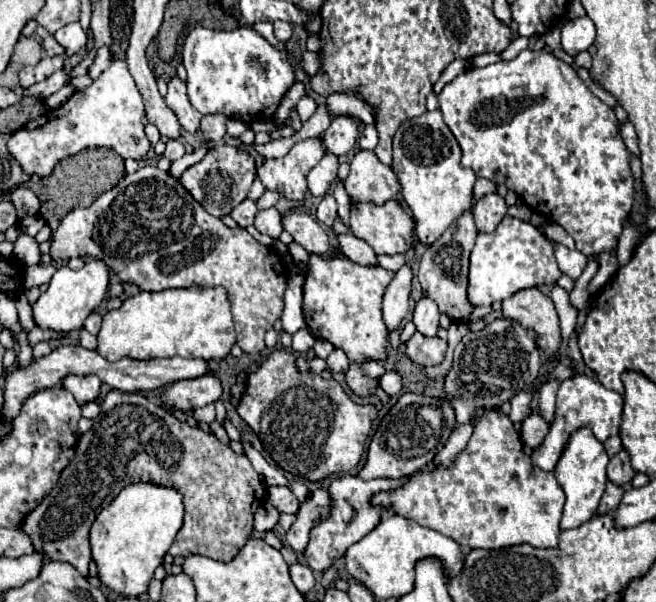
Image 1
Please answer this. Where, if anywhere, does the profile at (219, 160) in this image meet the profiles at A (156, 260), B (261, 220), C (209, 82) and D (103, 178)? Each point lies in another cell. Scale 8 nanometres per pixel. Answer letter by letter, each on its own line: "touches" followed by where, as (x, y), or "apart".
A: touches (197, 201)
B: apart
C: apart
D: apart

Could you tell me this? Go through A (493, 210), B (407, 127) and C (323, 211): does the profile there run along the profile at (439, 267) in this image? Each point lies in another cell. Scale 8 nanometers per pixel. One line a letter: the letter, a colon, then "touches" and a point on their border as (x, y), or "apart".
A: touches (473, 221)
B: touches (449, 226)
C: apart

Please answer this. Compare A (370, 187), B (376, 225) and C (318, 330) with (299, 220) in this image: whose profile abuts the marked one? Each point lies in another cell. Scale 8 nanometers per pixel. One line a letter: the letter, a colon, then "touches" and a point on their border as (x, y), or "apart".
A: apart
B: apart
C: touches (318, 254)

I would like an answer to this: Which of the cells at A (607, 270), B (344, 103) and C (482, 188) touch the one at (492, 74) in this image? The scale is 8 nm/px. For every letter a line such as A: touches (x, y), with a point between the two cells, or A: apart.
A: touches (605, 250)
B: apart
C: touches (488, 179)

